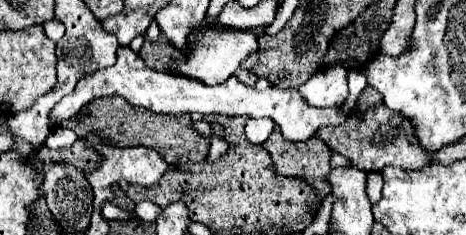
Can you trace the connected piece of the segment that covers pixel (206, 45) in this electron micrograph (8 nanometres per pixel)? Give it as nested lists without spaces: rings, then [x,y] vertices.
[[[221,24],[213,26],[213,28],[197,28],[193,32],[195,40],[191,44],[191,52],[187,54],[185,62],[175,62],[171,66],[171,72],[175,74],[183,74],[189,78],[197,78],[201,82],[207,82],[209,86],[221,84],[225,82],[231,74],[235,74],[237,78],[247,87],[254,88],[258,76],[250,71],[241,72],[241,60],[257,50],[257,36],[251,32],[239,32],[239,30],[223,30]]]

